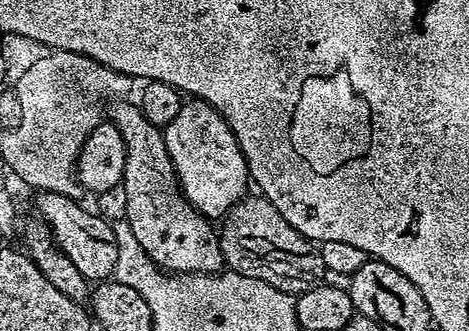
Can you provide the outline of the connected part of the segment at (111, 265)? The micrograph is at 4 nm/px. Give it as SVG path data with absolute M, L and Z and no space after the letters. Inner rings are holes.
M45 191L37 194L34 205L39 209L41 220L49 226L53 239L64 255L72 259L73 265L80 274L91 283L101 283L111 280L116 267L116 235L114 226L108 220L89 213L75 198L66 196L65 193L47 193Z

